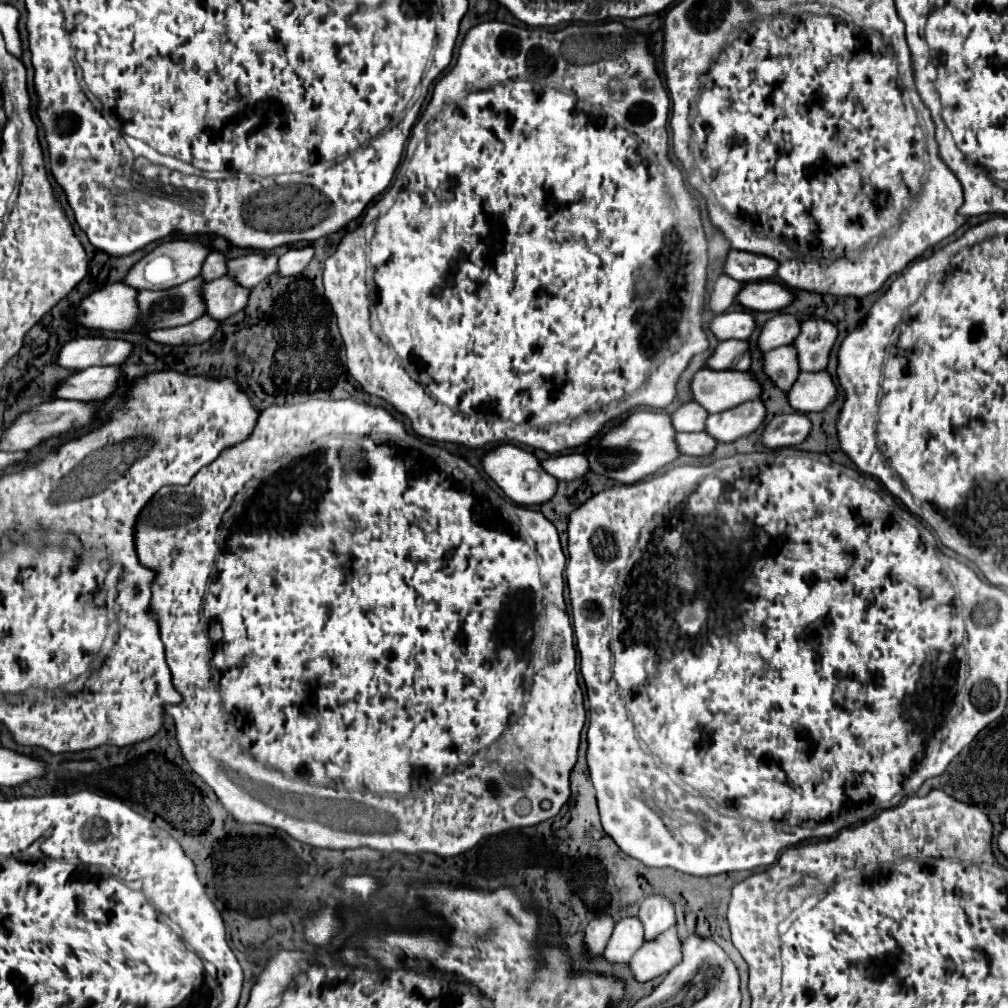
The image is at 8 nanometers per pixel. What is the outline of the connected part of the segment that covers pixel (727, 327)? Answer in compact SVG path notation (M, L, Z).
M724 312L714 316L708 328L716 340L748 340L754 326L754 318L748 312Z

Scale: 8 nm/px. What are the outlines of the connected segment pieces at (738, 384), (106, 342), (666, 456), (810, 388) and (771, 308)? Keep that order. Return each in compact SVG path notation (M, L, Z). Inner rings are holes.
M698 370L690 382L692 398L708 414L734 408L760 396L760 384L748 372Z
M100 336L88 338L74 338L66 342L58 354L56 364L68 370L82 370L90 366L118 366L124 362L132 352L132 344L126 340L110 340Z
M634 412L618 426L606 430L596 446L592 446L586 452L586 458L590 462L590 472L612 478L622 484L634 484L642 478L648 478L656 474L666 464L672 464L680 452L674 444L674 428L670 428L670 416L668 414L656 414L656 412Z
M800 372L792 388L786 392L788 404L802 412L820 412L836 396L836 384L828 372Z
M748 282L736 294L736 304L750 312L778 312L794 300L794 294L776 282Z

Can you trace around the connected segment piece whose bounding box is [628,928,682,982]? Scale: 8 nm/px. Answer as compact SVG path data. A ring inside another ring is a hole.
M670 928L670 932L658 936L656 942L644 944L632 956L632 960L628 964L632 978L636 982L648 982L662 974L668 974L682 956L680 948L682 948L682 944L680 944L674 928Z

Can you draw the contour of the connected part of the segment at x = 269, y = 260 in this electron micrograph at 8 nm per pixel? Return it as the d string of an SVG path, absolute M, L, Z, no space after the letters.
M252 252L248 256L232 258L226 262L226 276L232 278L242 288L254 288L262 280L274 274L278 258L266 256L262 252Z

